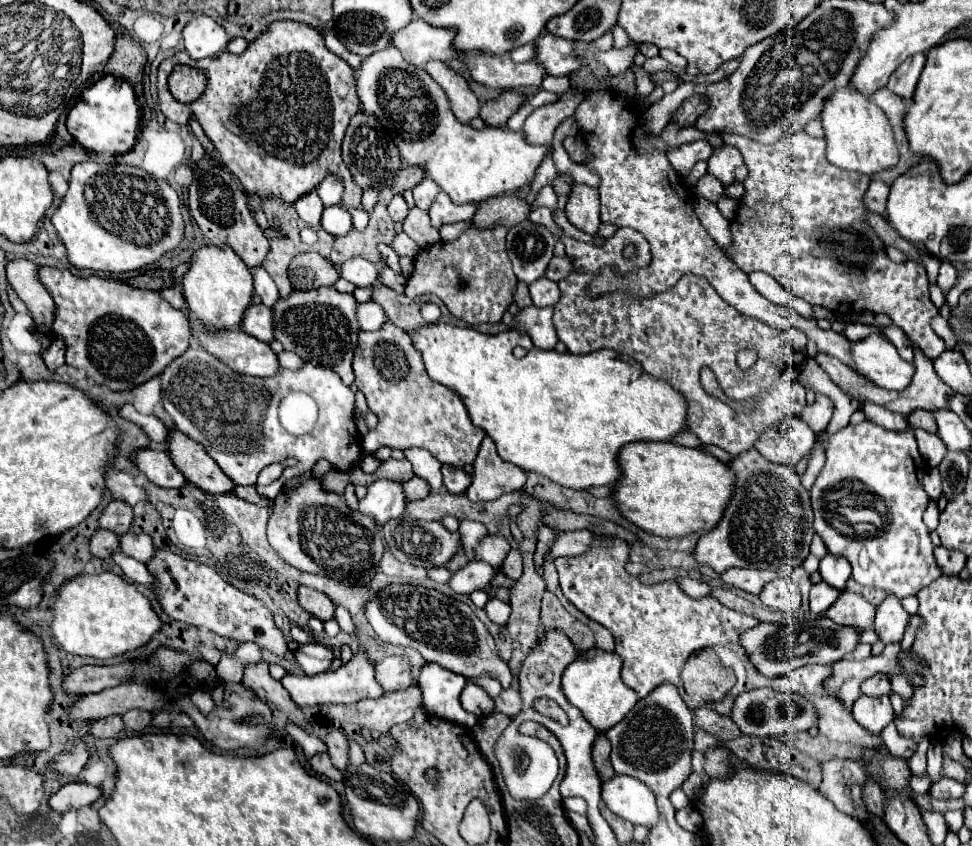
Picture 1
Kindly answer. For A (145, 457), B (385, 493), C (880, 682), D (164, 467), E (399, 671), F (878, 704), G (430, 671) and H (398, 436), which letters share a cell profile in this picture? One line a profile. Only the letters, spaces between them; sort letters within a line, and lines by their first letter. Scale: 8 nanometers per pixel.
A D
B
C
E
F
G
H

